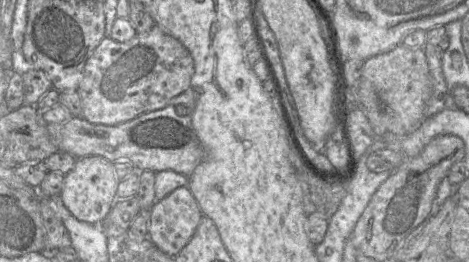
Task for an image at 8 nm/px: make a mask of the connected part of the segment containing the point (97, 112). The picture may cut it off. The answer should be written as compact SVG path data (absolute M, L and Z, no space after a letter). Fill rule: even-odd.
M156 24L148 32L137 34L127 42L104 37L85 64L83 78L78 87L82 106L81 117L92 124L115 126L131 121L144 113L163 109L173 98L191 88L193 73L194 62L189 51L179 40Z

